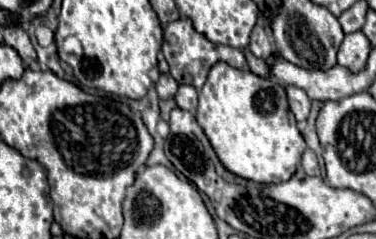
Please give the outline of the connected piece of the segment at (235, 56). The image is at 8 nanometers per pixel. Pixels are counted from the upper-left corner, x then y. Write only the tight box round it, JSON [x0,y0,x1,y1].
[161,19,247,91]

